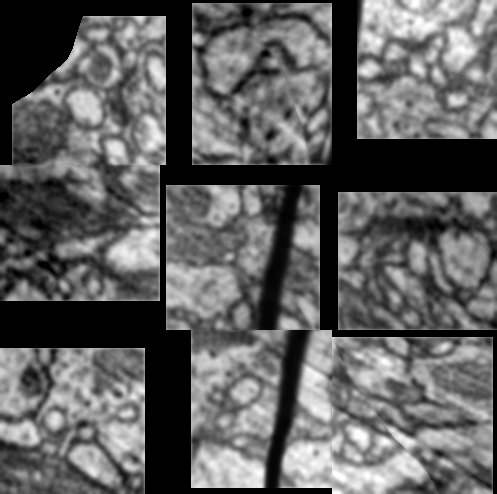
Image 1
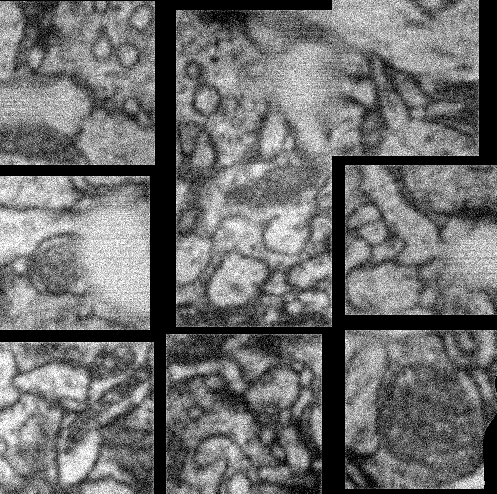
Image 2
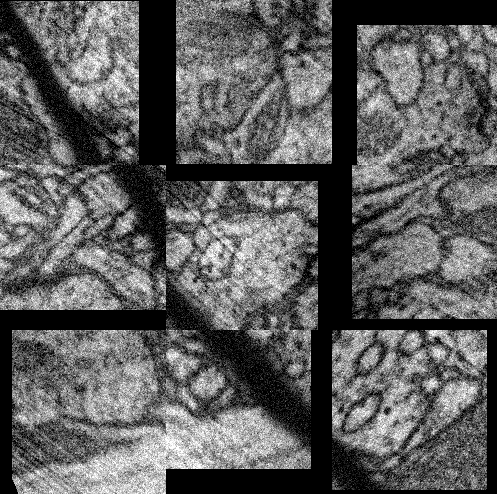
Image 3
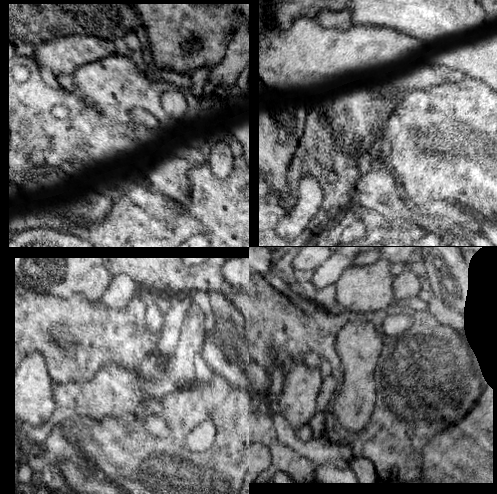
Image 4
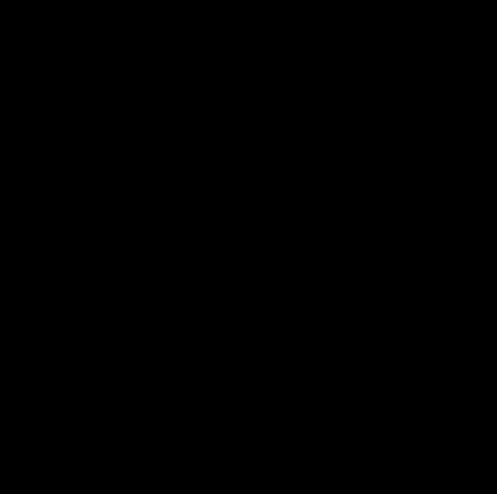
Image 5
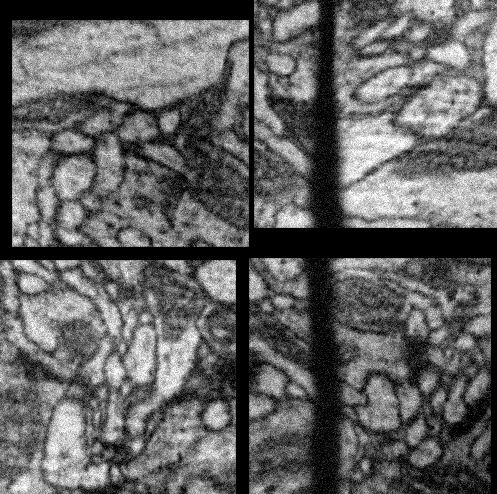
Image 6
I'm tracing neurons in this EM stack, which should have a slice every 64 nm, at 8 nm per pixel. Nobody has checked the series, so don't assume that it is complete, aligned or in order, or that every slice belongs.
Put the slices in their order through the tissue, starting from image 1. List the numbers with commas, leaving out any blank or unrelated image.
1, 4, 3, 2, 6

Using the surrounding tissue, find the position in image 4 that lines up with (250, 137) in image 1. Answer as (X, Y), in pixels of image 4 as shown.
(68, 316)

